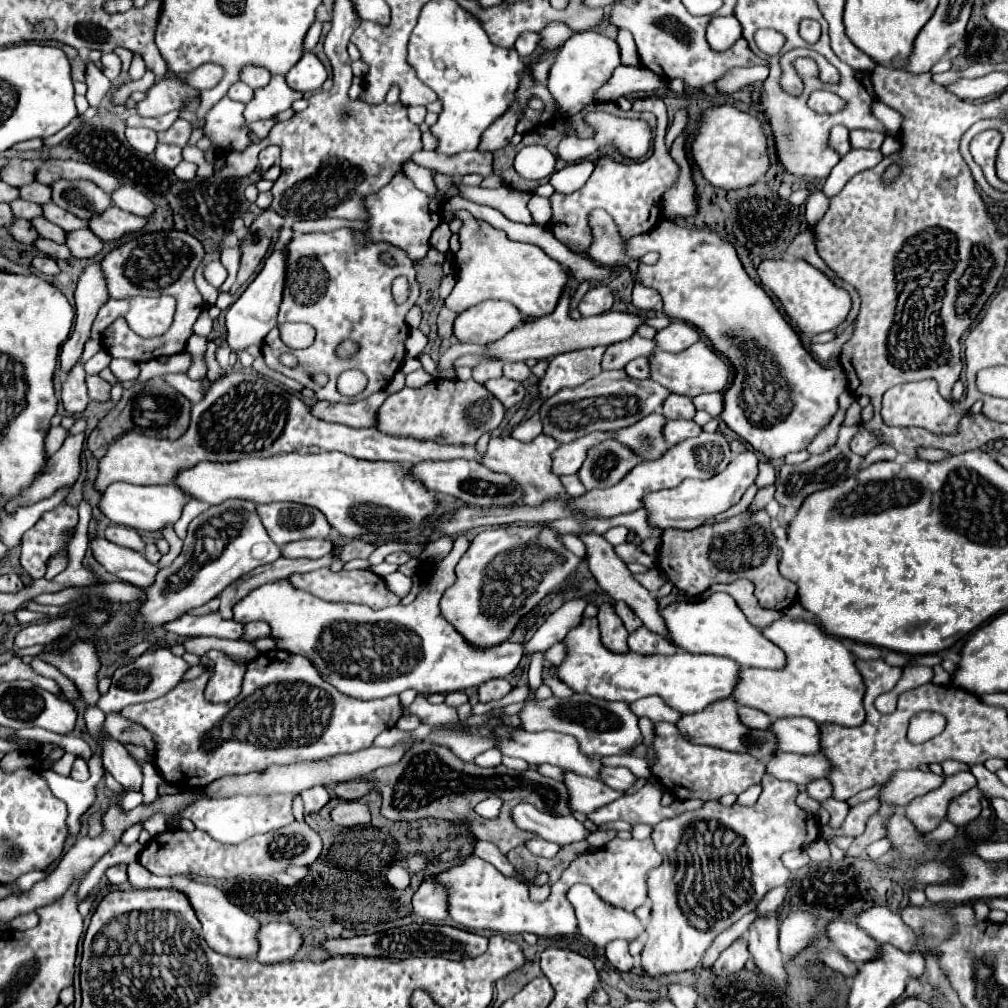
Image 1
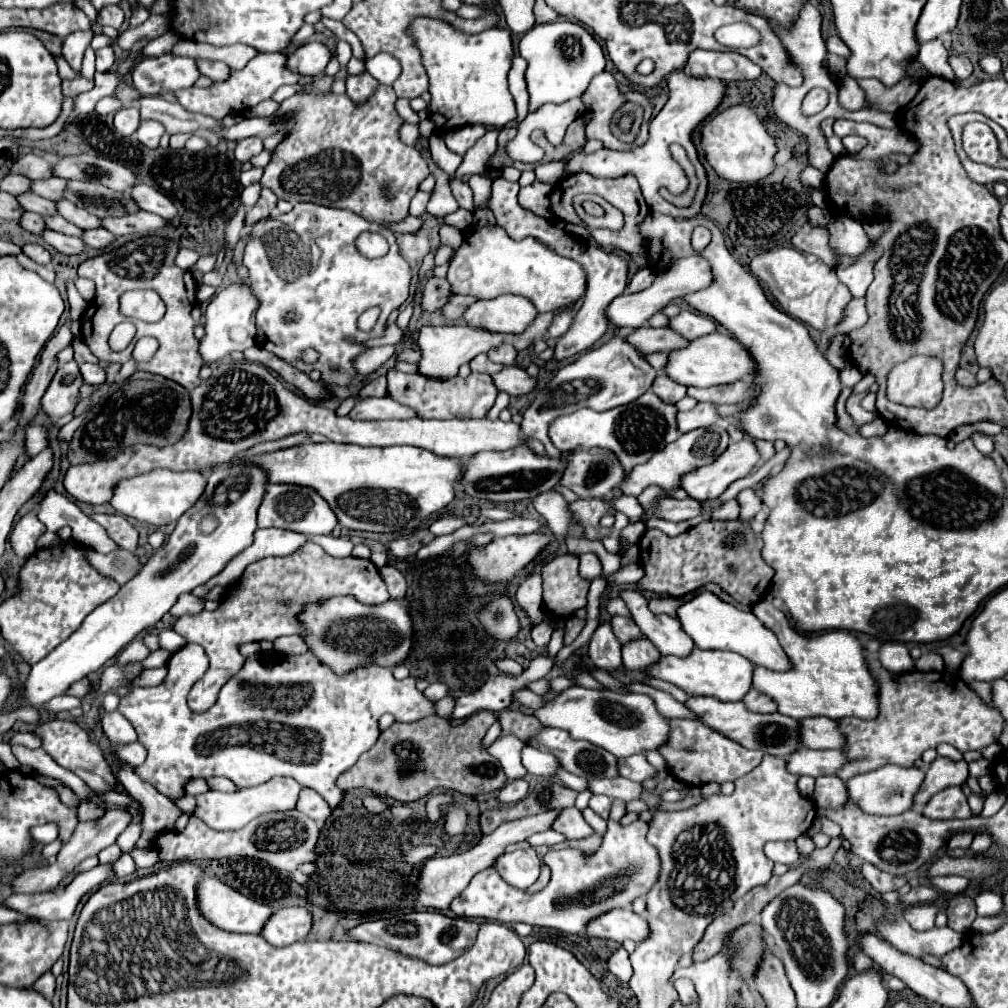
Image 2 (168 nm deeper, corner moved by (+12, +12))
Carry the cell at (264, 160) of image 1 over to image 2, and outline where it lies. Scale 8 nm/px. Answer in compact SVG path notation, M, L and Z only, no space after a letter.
M247 137L247 139L241 139L237 143L237 149L235 149L235 157L245 163L249 161L251 157L259 155L263 151L263 139L261 137Z

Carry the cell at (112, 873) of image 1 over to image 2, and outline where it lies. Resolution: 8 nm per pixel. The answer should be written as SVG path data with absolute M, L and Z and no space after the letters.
M113 843L107 847L107 849L103 849L97 857L99 857L99 865L109 865L109 863L115 863L119 857L123 855L123 851L119 849L119 845L117 843Z

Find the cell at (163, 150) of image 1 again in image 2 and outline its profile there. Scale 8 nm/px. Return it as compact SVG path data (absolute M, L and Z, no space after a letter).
M141 121L139 129L137 129L137 139L143 145L147 145L149 149L157 149L163 133L165 133L165 129L163 129L161 123L157 123L157 121Z

